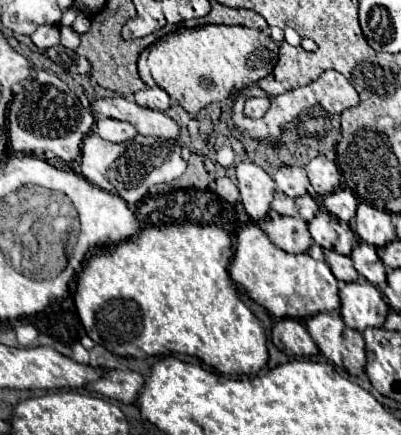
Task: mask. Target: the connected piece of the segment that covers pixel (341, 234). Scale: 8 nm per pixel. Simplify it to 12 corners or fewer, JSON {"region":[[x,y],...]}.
{"region":[[320,211],[308,227],[320,247],[350,255],[356,237],[348,223]]}

